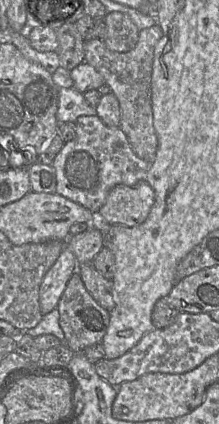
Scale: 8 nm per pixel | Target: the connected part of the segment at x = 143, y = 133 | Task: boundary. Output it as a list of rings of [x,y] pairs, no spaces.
[[[155,24],[139,32],[136,46],[128,52],[111,51],[104,41],[98,39],[91,39],[84,43],[84,62],[102,75],[105,84],[117,97],[121,109],[120,128],[126,134],[135,154],[149,163],[155,160],[158,149],[158,137],[153,125],[151,81],[154,50],[161,37],[162,29]]]

